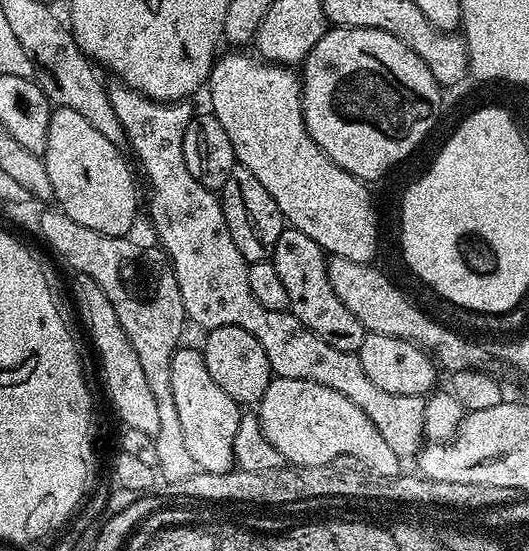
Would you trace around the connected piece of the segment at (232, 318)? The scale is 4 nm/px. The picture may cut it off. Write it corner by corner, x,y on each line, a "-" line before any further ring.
118,81
112,82
107,87
107,96
117,113
117,121
121,121
126,146
131,146
130,154
135,154
134,162
139,162
138,170
147,174
147,183
151,186
151,223
155,226
155,235
158,246
164,255
171,261
177,277
177,289
181,289
181,301
185,305
185,313
192,324
203,327
204,332
212,331
225,325
237,325
245,329
245,333
253,333
265,349
265,357
269,357
269,365
272,372
280,379
308,379
317,381
317,385
329,385
329,389
337,389
337,393
345,393
373,425
377,425
377,433
385,437
385,441
393,453
401,457
415,455
419,451
419,446
425,443
423,426
425,425
425,407
427,400
421,395
406,395
405,393
385,393
385,389
377,389
369,377
365,377
365,369
361,369
361,361
358,354
333,349
329,341
321,341
317,333
305,329
297,317
291,315
290,310
286,311
267,311
265,305
253,297
253,289
249,289
249,277
247,268
249,266
245,257
241,257
241,249
233,245
233,237
229,237
229,225
225,225
225,213
220,196
214,190
189,173
185,165
185,149
183,148
183,138
185,129
191,124
193,110
191,103
180,101
177,103
159,103
156,99
151,99
147,95
142,95
139,91

